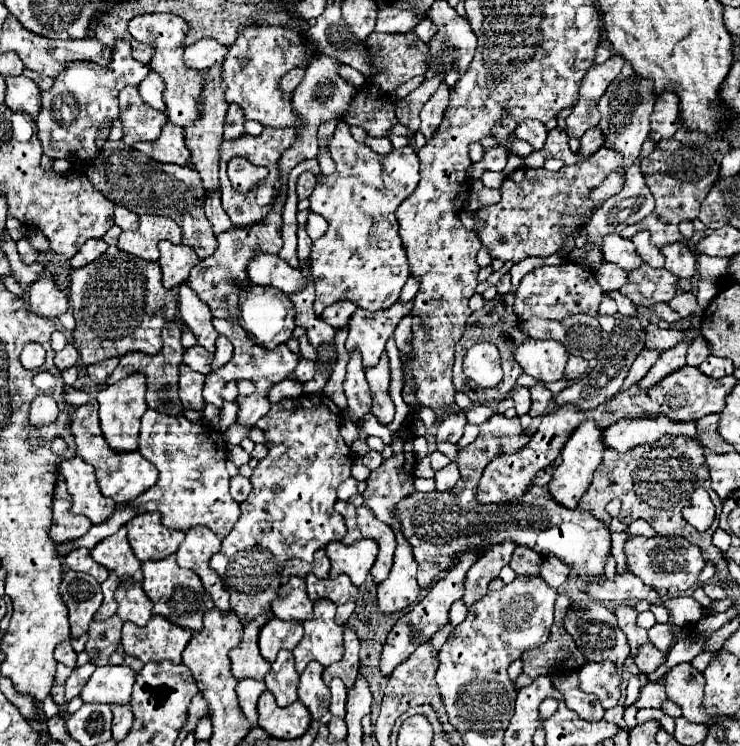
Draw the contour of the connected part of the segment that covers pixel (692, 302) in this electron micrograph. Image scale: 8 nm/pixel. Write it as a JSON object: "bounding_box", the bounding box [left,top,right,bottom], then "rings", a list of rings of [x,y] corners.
{"bounding_box":[670,293,702,319],"rings":[[[684,293],[684,295],[676,295],[670,303],[672,311],[676,311],[682,319],[684,317],[690,317],[690,315],[696,315],[696,313],[702,313],[700,307],[696,305],[696,297],[692,293]]]}

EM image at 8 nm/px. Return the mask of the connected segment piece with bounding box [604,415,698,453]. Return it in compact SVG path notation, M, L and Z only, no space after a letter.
M656 415L656 417L620 419L612 427L608 427L608 431L604 431L604 443L606 447L624 453L644 443L652 445L662 435L672 435L672 437L684 435L698 441L694 421L672 421L666 415Z

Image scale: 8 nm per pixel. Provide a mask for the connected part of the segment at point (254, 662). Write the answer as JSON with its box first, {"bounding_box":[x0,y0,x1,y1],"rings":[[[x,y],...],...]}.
{"bounding_box":[230,623,270,681],"rings":[[[248,623],[244,625],[244,635],[240,641],[240,647],[230,651],[232,661],[232,675],[234,679],[256,679],[264,681],[266,673],[270,671],[270,663],[260,657],[258,651],[258,631],[264,623]]]}

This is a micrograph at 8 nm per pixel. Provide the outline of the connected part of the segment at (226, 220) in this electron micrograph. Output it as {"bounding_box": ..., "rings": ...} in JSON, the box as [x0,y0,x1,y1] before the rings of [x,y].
{"bounding_box":[204,191,232,235],"rings":[[[220,191],[210,193],[210,195],[206,197],[206,205],[204,205],[204,209],[206,209],[206,217],[208,217],[208,221],[212,223],[212,229],[214,229],[216,235],[232,227],[230,217],[228,217],[226,211],[222,209],[222,203],[220,203]]]}

